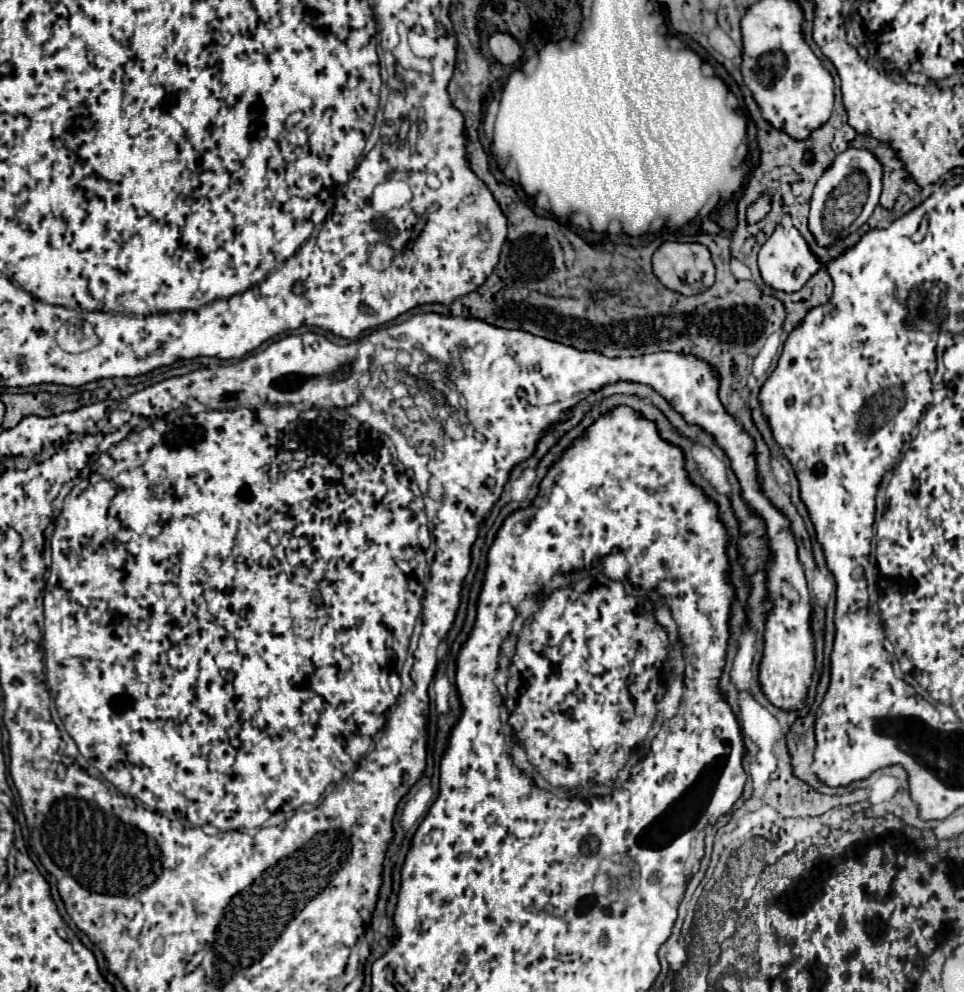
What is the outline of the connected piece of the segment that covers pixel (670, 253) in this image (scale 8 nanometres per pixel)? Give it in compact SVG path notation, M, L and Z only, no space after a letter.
M665 241L653 255L653 271L659 275L659 281L665 287L671 287L673 291L681 295L697 295L709 289L715 281L715 267L709 255L709 249L699 243L671 243Z

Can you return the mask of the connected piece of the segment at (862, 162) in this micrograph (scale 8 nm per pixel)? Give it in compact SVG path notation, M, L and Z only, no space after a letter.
M849 147L847 151L839 153L833 161L833 165L821 175L821 179L815 185L813 197L811 197L811 213L809 213L809 229L815 235L819 245L829 245L831 239L845 237L853 231L857 231L873 213L875 205L879 203L881 195L881 179L883 179L883 165L881 161L867 149L855 149Z

